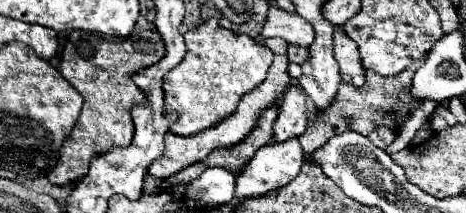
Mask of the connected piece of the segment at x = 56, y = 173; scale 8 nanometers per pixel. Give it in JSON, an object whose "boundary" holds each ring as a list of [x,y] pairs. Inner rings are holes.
{"boundary":[[[73,30],[67,38],[67,44],[61,52],[61,76],[81,92],[85,104],[81,116],[63,142],[61,156],[57,166],[47,176],[49,182],[57,186],[71,184],[85,176],[89,168],[89,160],[95,154],[103,154],[113,146],[129,146],[133,140],[133,120],[131,108],[135,104],[143,104],[145,96],[131,80],[131,72],[147,68],[161,60],[165,54],[165,46],[161,36],[155,30],[143,30],[139,34],[131,34],[119,40],[97,38],[97,34]]]}

